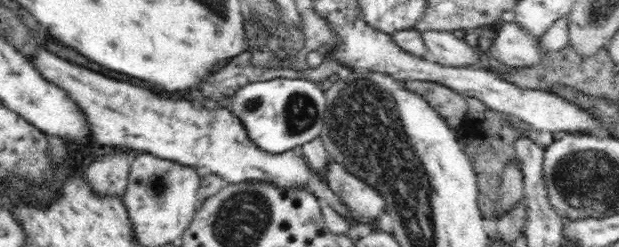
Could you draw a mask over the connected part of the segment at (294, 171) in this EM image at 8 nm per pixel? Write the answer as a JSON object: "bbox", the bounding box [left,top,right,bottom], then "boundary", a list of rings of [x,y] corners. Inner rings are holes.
{"bbox":[29,47,354,225],"boundary":[[[39,47],[29,59],[37,71],[51,83],[60,87],[78,105],[91,128],[93,142],[101,145],[126,147],[141,153],[149,152],[161,159],[168,159],[195,168],[199,174],[219,175],[229,184],[241,181],[266,181],[282,189],[306,187],[317,199],[326,201],[339,215],[354,225],[353,218],[341,198],[331,190],[327,180],[319,178],[305,162],[303,155],[287,150],[278,154],[259,148],[247,134],[243,122],[227,109],[207,109],[197,101],[165,99],[157,93],[119,83],[105,75],[77,67],[61,57]]]}

